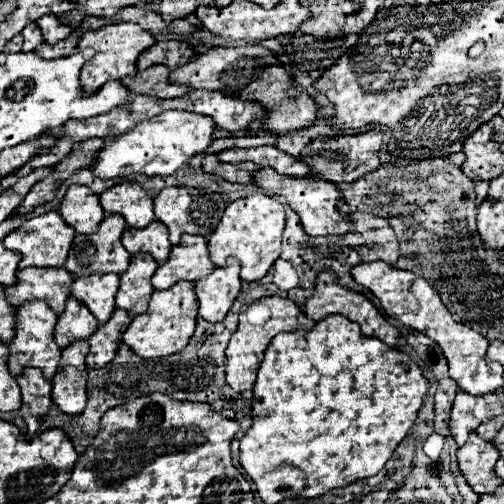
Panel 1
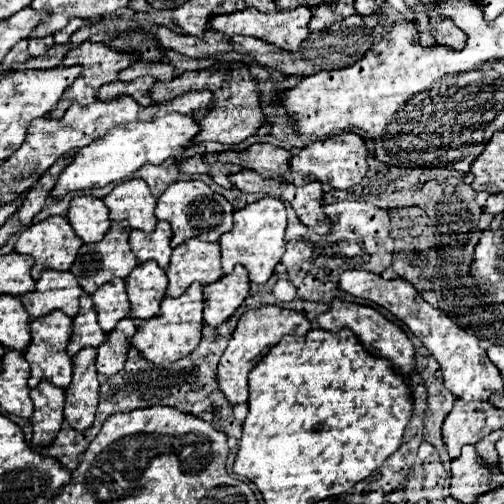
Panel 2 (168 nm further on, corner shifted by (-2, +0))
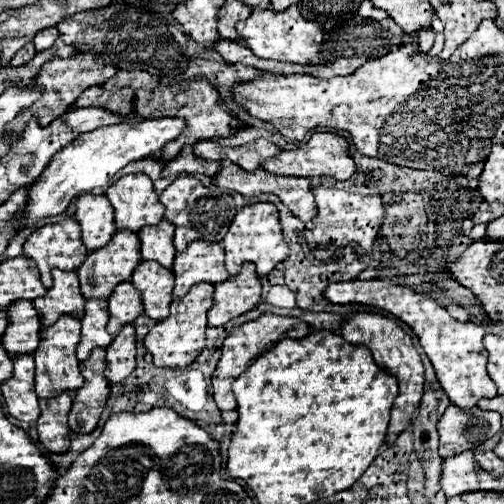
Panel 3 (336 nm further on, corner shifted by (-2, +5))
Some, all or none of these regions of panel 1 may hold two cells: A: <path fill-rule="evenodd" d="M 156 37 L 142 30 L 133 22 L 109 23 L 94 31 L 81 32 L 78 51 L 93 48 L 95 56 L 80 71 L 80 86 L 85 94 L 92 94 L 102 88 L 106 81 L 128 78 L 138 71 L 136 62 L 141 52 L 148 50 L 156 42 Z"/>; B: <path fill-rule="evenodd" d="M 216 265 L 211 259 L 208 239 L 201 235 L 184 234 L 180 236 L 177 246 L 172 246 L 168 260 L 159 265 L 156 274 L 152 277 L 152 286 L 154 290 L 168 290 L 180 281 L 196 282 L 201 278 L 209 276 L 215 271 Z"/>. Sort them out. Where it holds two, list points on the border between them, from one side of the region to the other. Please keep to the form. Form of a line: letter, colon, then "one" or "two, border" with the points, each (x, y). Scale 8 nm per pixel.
A: one
B: one

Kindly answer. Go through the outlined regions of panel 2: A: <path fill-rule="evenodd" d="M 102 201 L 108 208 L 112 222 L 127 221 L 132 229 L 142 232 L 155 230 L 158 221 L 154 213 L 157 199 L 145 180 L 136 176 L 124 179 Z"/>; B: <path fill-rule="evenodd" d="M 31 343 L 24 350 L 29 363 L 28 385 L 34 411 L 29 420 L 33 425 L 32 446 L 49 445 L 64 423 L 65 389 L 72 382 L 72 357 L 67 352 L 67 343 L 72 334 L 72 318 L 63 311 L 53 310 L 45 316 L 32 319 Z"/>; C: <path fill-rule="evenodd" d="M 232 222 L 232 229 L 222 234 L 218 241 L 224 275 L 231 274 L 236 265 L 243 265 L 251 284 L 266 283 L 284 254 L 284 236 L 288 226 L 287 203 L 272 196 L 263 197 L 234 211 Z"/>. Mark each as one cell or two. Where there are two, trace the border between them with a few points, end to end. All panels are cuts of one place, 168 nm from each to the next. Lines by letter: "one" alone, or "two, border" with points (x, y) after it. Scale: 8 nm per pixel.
A: one
B: two, border (30, 389), (42, 379), (54, 385), (59, 385), (64, 389)
C: one

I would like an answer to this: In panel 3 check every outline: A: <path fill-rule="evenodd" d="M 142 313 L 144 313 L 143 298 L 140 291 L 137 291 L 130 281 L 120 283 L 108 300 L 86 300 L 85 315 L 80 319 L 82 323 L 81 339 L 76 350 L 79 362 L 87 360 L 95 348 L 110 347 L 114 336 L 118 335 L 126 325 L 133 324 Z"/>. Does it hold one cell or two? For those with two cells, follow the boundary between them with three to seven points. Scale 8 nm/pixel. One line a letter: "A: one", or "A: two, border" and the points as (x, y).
A: two, border (108, 300), (109, 318), (106, 329), (113, 336)

